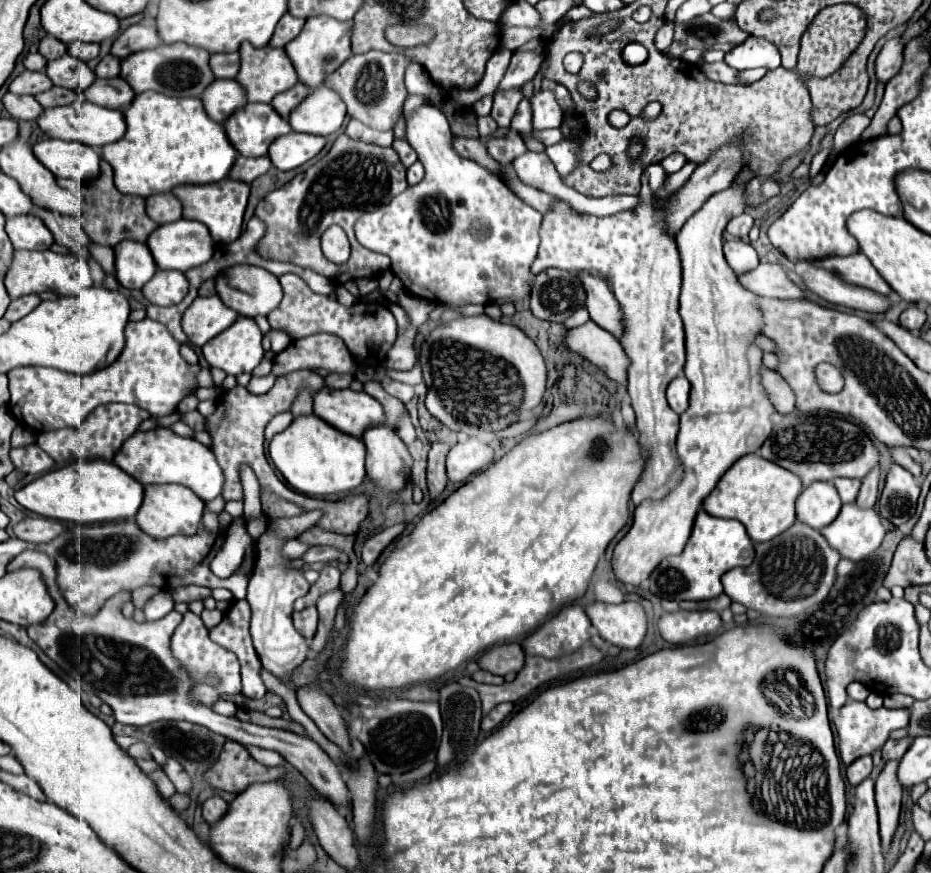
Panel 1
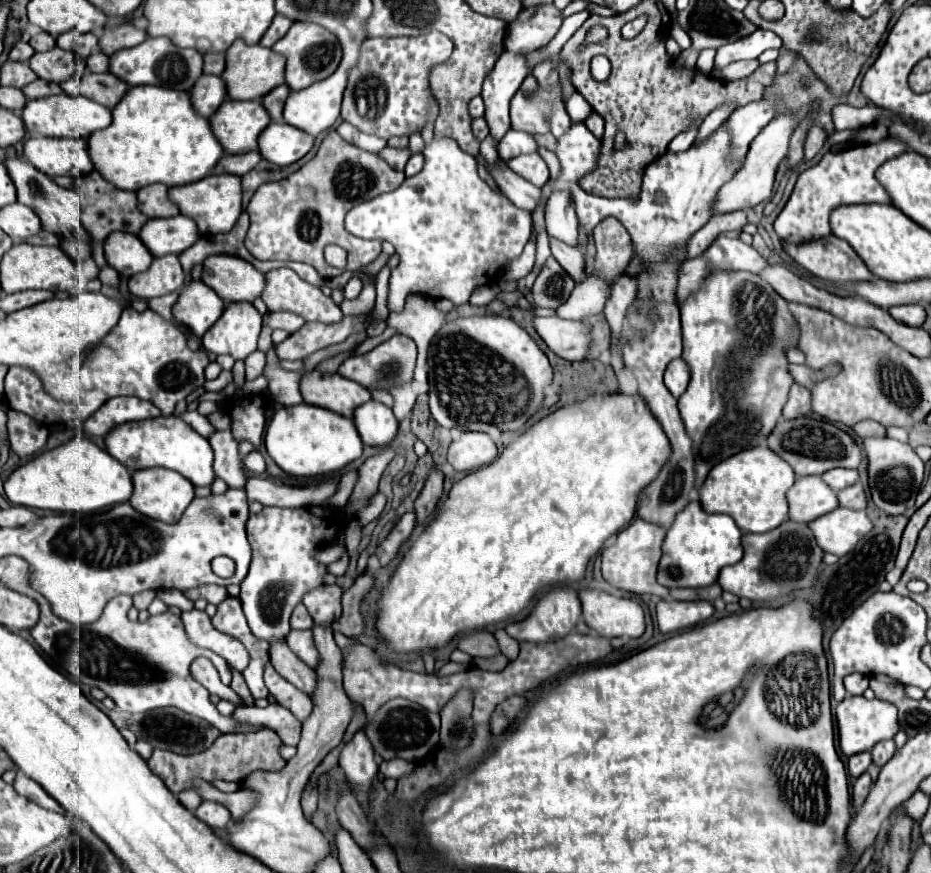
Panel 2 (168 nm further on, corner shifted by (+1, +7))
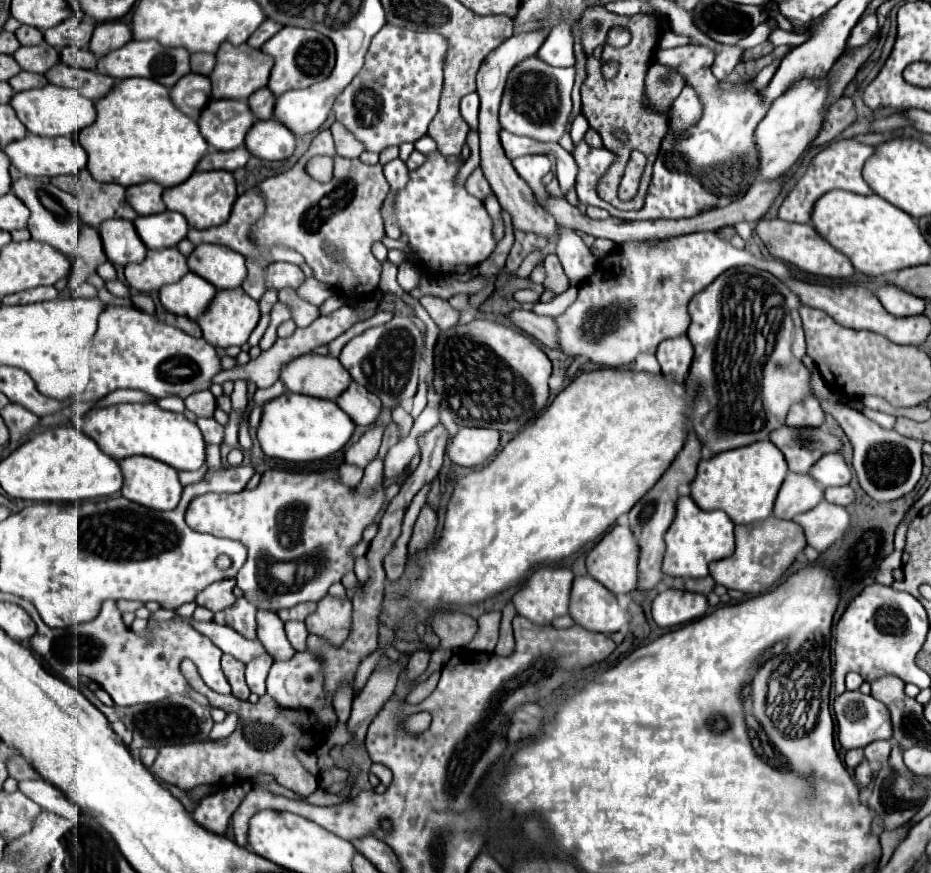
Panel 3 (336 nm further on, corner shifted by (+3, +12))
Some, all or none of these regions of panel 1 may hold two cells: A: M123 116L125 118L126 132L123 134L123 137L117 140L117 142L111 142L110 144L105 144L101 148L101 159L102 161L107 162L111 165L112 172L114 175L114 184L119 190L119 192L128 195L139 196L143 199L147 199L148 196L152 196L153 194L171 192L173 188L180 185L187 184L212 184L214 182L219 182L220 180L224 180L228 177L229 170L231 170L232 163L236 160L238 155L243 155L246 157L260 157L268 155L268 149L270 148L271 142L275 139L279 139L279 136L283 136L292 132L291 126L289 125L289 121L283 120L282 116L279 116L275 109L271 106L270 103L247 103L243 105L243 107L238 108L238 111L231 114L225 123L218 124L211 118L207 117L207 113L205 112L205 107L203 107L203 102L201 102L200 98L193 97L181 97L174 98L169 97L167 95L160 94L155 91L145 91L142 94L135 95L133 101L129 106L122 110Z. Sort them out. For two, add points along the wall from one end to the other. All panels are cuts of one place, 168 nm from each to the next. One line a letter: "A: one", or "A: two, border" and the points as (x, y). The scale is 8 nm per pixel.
A: two, border (222, 125), (226, 138), (238, 154)

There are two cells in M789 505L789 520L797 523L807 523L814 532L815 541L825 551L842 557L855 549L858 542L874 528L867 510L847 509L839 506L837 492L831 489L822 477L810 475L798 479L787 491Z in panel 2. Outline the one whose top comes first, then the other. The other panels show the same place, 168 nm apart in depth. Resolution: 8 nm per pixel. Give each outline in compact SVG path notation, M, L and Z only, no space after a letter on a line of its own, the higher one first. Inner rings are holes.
M818 475L798 479L787 491L787 501L789 520L797 523L810 524L839 507L837 492Z
M842 506L814 519L809 526L822 550L837 557L850 553L874 528L867 510L847 509Z

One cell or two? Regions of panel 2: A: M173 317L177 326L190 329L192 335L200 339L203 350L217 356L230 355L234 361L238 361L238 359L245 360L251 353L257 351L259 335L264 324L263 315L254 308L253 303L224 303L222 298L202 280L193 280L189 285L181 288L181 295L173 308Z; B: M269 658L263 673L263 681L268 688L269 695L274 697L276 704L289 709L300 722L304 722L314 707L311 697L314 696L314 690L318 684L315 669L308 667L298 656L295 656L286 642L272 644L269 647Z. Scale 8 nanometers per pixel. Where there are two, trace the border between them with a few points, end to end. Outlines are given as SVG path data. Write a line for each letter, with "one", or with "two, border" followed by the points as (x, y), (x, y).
A: two, border (227, 304), (219, 317), (200, 339)
B: two, border (270, 659), (272, 666), (280, 674), (305, 692), (310, 698)

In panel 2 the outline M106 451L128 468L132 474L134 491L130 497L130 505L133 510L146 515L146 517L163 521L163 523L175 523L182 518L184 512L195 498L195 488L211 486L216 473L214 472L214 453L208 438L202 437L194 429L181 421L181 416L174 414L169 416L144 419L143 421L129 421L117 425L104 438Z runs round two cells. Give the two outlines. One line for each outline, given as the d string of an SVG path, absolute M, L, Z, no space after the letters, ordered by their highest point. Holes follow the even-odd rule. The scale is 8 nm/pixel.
M160 415L143 421L129 421L114 427L104 441L106 451L127 467L130 474L161 467L180 473L191 481L195 488L211 486L217 477L213 467L214 453L208 438L194 432L190 425L181 421L181 416Z
M153 467L132 474L134 491L130 497L130 505L133 510L146 515L146 517L163 521L163 523L175 523L182 518L184 512L195 498L195 486L186 477L176 471Z

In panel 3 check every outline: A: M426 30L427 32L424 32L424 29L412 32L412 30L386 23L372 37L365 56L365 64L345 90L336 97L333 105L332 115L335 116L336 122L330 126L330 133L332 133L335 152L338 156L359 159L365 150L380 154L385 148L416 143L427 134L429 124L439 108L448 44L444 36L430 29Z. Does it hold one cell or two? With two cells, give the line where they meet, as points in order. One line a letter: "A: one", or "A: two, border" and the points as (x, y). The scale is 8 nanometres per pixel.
A: two, border (336, 121), (339, 121), (365, 149)

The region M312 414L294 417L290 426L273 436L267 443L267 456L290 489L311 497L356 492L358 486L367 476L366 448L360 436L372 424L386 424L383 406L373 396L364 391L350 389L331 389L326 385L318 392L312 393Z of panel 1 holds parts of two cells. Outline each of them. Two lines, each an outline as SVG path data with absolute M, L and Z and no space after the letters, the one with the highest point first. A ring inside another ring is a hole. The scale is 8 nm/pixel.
M326 385L318 392L312 393L313 414L319 419L325 420L350 436L359 438L363 431L372 424L386 424L383 406L373 396L364 391L353 391L350 389L331 389Z
M315 414L294 417L290 426L267 443L267 456L290 489L311 497L356 492L367 476L363 440L340 432Z

